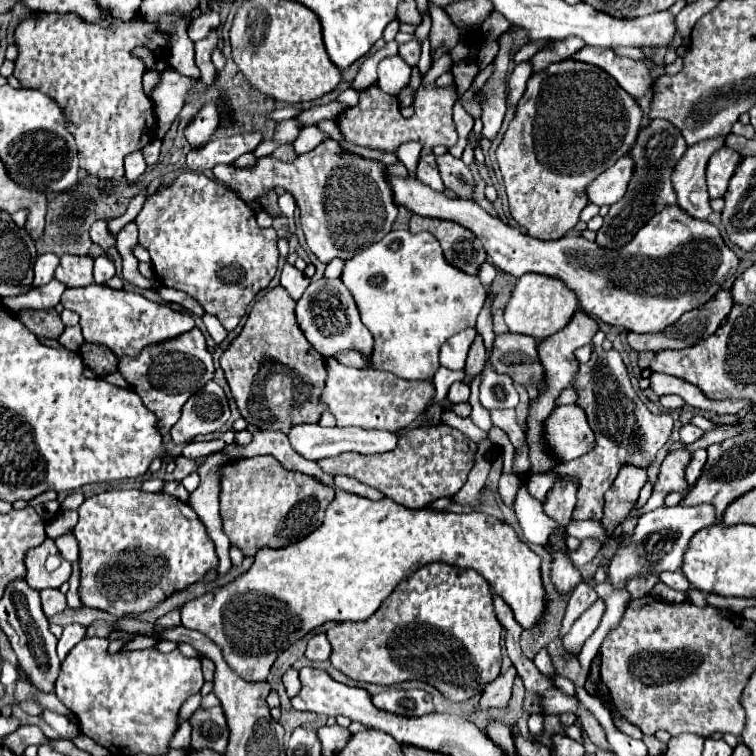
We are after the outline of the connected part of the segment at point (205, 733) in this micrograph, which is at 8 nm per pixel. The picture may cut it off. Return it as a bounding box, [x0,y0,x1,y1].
[192,707,228,753]

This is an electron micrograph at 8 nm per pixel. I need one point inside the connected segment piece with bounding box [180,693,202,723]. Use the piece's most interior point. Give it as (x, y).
(193, 703)

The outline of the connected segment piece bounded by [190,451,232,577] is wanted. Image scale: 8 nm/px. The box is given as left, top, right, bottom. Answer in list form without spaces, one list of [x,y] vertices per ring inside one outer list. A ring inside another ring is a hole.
[[[220,451],[206,456],[206,461],[198,469],[200,487],[190,493],[190,507],[198,513],[198,517],[206,525],[206,531],[208,531],[210,539],[216,545],[216,553],[218,553],[218,559],[220,559],[218,577],[226,575],[232,567],[230,557],[228,557],[230,541],[222,531],[222,521],[220,521],[220,513],[218,513],[218,493],[220,493],[218,475],[220,475],[220,469],[226,461],[228,459],[222,457]]]

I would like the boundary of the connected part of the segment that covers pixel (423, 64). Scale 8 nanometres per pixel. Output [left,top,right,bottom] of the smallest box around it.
[418,35,432,77]

